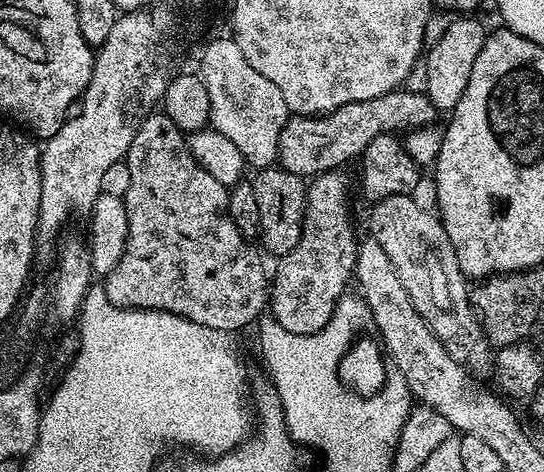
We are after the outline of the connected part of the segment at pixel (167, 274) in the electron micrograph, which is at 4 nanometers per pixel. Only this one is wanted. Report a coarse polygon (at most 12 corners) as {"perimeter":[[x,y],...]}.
{"perimeter":[[162,111],[125,166],[114,305],[238,331],[271,281]]}

